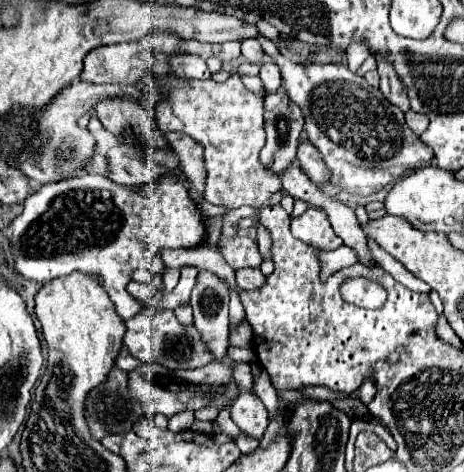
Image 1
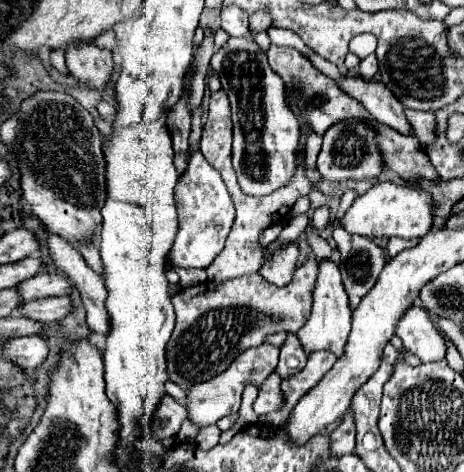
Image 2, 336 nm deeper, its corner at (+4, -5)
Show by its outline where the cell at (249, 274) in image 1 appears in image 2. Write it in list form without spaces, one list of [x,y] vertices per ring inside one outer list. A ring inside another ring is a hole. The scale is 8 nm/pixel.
[[[288,334],[286,344],[280,348],[280,362],[278,362],[278,372],[282,376],[282,380],[286,380],[288,376],[294,376],[302,366],[304,366],[306,354],[302,350],[302,346],[298,344],[296,334]]]

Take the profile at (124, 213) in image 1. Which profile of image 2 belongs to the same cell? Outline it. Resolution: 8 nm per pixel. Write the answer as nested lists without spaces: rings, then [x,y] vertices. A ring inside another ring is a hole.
[[[196,144],[190,152],[188,170],[180,176],[176,184],[176,208],[178,208],[178,234],[170,252],[170,264],[182,268],[208,268],[212,260],[222,252],[226,236],[234,222],[232,198],[226,190],[226,184],[220,178]]]

